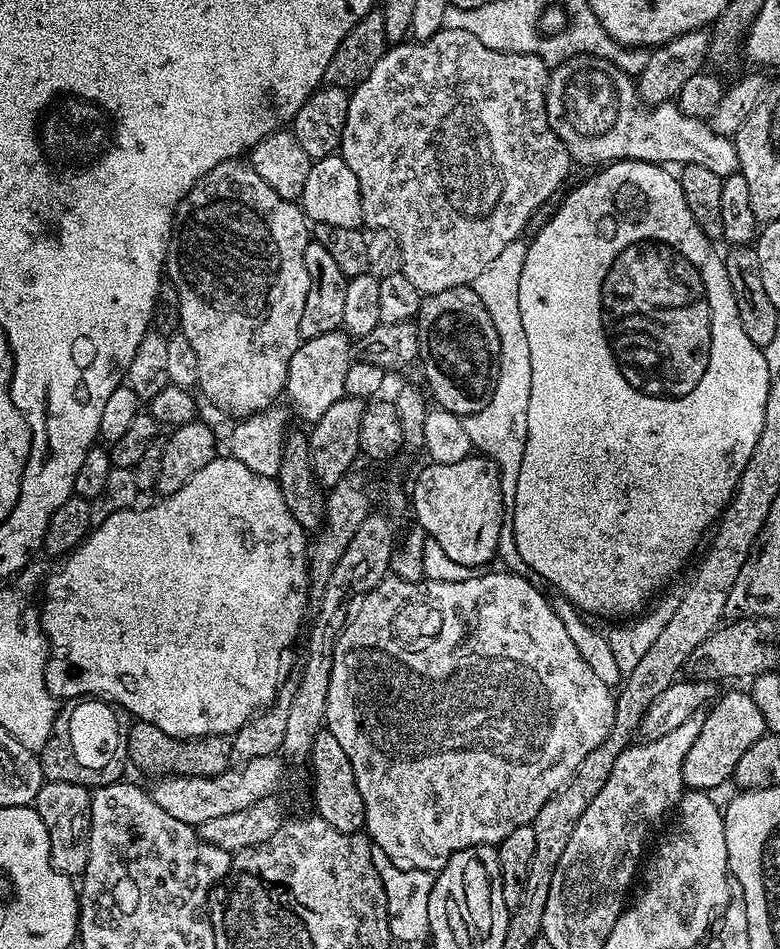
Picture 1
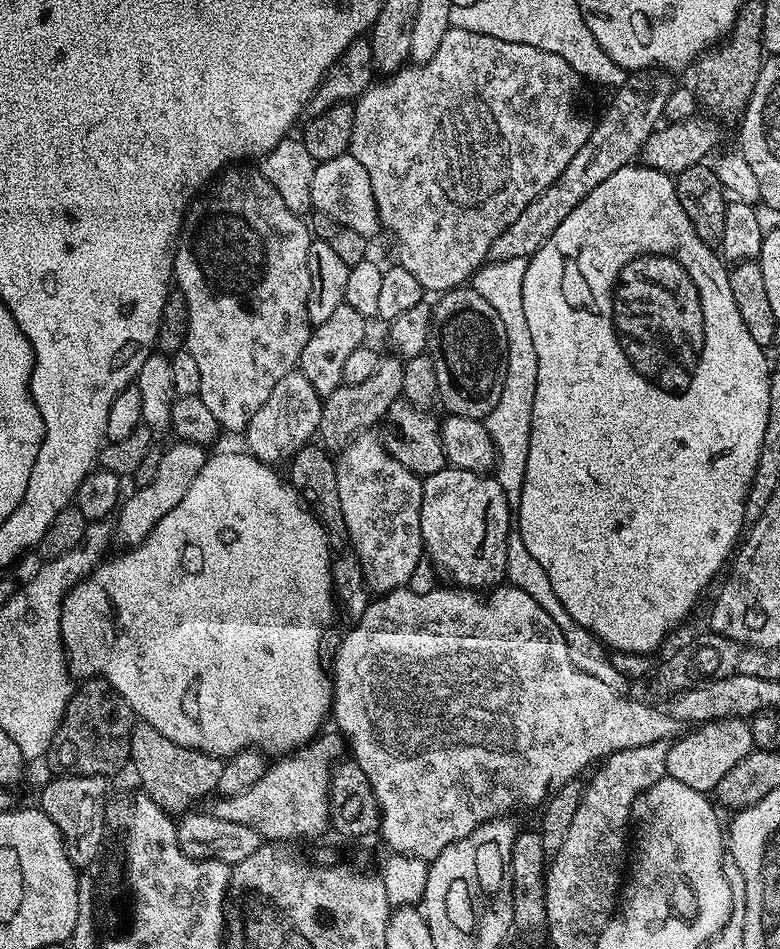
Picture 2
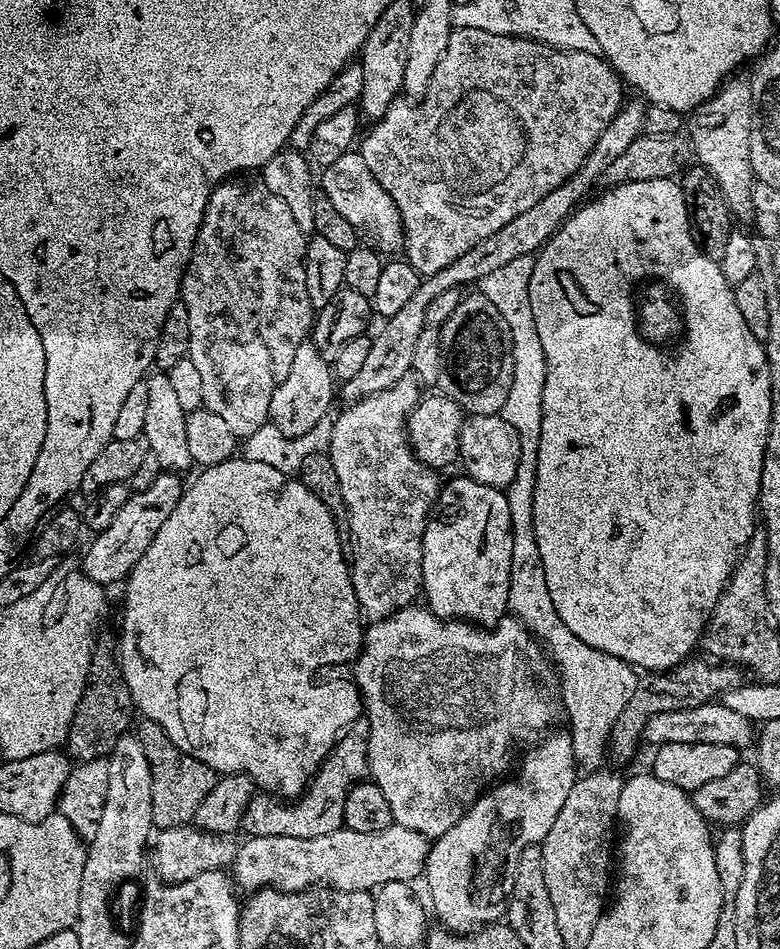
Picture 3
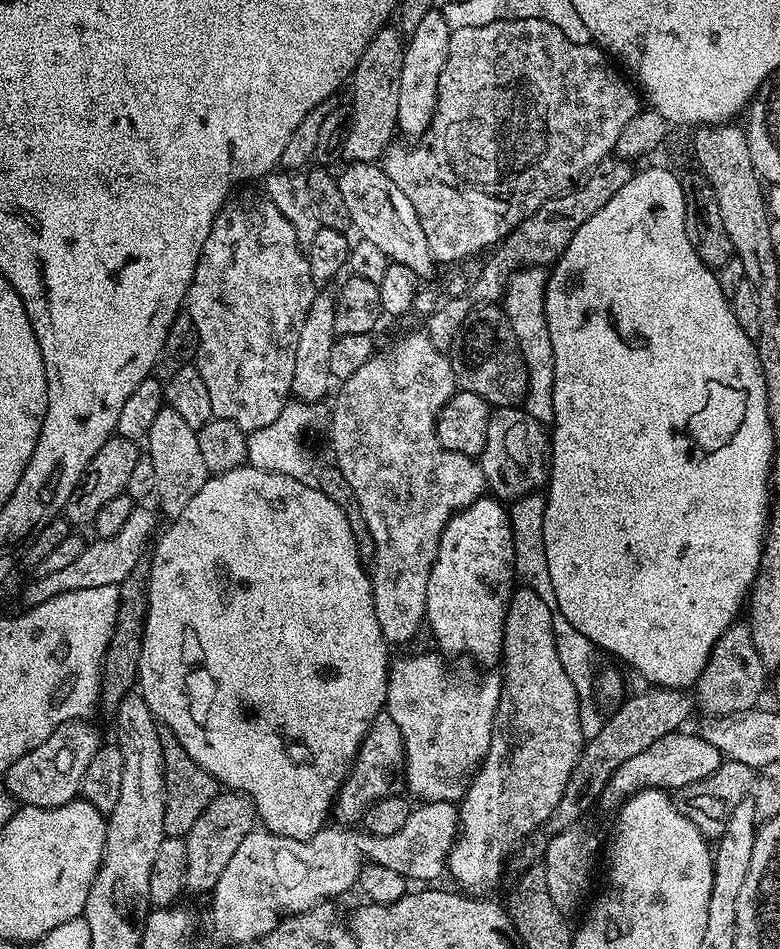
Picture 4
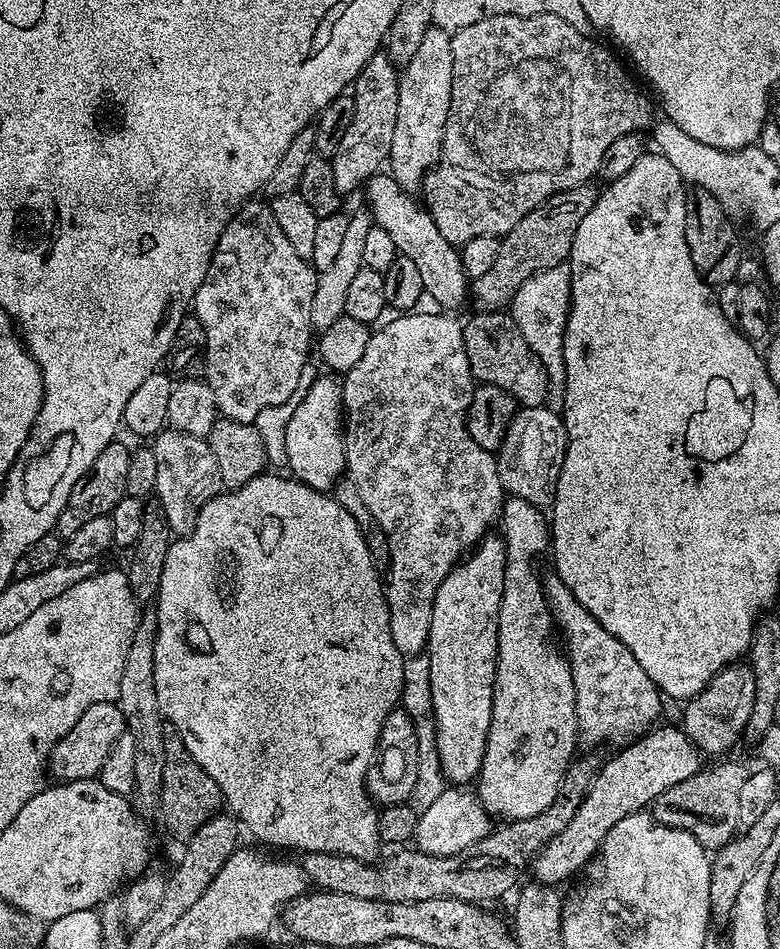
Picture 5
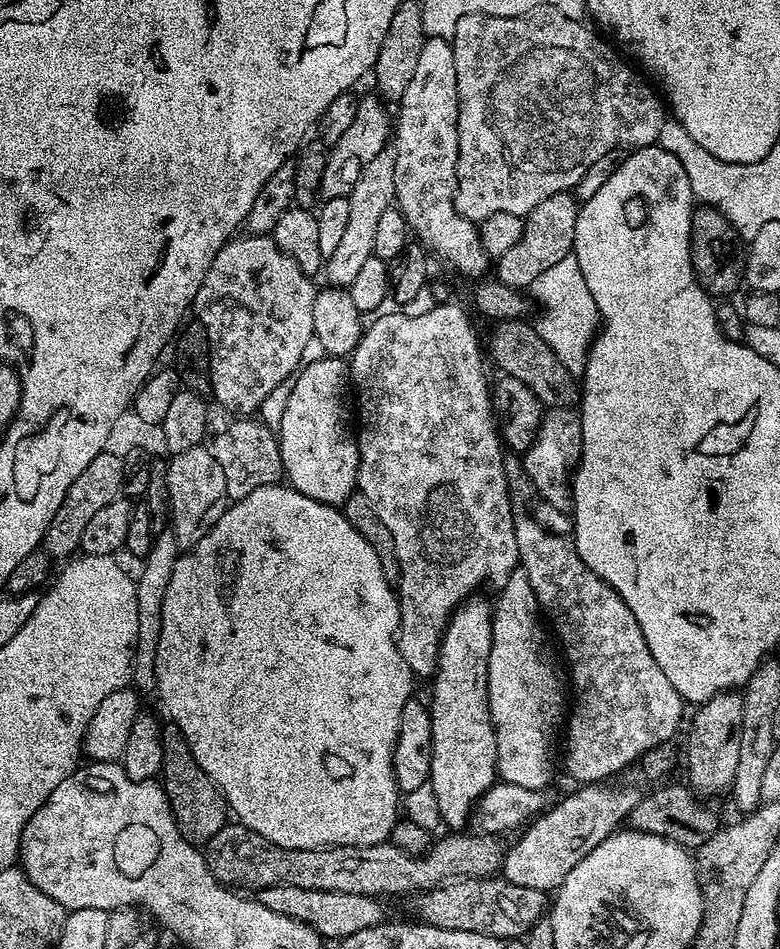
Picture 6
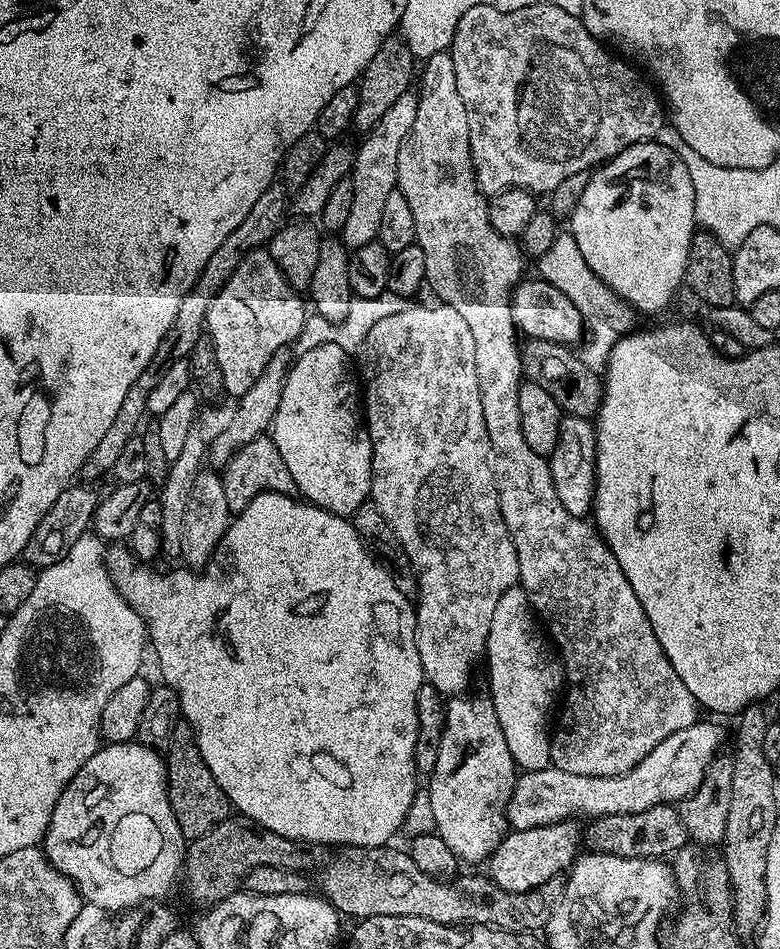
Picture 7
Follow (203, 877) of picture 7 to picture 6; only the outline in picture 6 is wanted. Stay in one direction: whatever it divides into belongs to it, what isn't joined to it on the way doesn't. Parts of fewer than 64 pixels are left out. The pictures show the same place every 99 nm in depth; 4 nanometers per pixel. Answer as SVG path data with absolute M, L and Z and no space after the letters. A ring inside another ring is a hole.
M229 822L224 825L222 830L218 830L218 834L214 834L214 838L210 838L206 845L206 859L208 861L208 869L214 874L214 878L225 886L236 886L232 884L249 884L253 890L259 890L270 886L271 884L289 884L290 886L302 886L306 890L326 890L327 892L341 892L342 894L362 894L363 896L371 896L373 898L385 898L384 896L400 896L403 892L407 894L415 894L417 892L425 892L427 888L437 888L440 884L457 878L466 876L494 876L501 871L506 844L503 844L501 837L496 834L477 834L475 831L465 831L463 834L448 834L452 836L444 836L435 841L432 847L424 853L423 856L411 856L406 854L398 846L394 846L391 842L383 844L375 844L374 846L342 846L341 848L311 848L310 850L290 850L286 846L274 846L274 842L270 842L270 838L262 838L262 834L258 834L254 830L250 830L245 824L239 822Z

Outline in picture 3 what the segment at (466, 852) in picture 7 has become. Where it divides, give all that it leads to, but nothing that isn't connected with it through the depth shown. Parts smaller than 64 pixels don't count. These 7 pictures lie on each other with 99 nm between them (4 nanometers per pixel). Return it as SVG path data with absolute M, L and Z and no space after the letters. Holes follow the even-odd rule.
M459 474L452 481L445 483L440 490L440 496L436 499L436 506L432 510L431 519L424 527L424 541L422 542L422 596L426 601L428 611L444 620L462 620L469 624L477 625L485 630L495 628L499 620L509 615L508 599L510 598L510 558L514 558L514 534L510 526L510 502L507 495L501 489L494 486L486 486L482 482L472 480L467 474Z

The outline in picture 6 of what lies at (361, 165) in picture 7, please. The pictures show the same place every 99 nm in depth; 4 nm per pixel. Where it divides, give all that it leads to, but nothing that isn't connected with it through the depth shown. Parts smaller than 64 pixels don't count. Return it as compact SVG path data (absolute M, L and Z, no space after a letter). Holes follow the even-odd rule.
M387 146L375 155L366 166L362 166L362 174L358 182L354 182L354 190L347 196L350 202L350 215L346 231L339 245L324 261L322 276L325 276L329 285L347 289L349 284L354 282L361 266L365 264L366 258L373 256L374 237L377 231L378 222L382 213L393 207L396 199L394 190L394 154L395 147Z

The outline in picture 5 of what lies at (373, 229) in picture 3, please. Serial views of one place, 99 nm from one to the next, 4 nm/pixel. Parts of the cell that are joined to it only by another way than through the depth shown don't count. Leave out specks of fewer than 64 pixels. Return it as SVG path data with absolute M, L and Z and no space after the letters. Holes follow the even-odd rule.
M390 174L370 177L366 185L367 192L368 200L372 203L370 215L375 227L386 230L386 234L390 234L394 241L397 253L410 258L410 262L418 266L424 290L440 303L441 309L456 310L452 308L462 307L464 300L466 304L470 296L470 281L460 261L459 251L446 242L446 238L442 238L427 207L413 193L398 186Z

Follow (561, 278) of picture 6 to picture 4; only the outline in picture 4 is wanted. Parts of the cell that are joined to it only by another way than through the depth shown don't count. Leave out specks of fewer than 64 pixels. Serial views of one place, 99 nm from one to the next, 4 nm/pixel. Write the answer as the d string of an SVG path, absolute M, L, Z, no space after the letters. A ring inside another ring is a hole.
M543 267L522 268L510 278L508 289L504 291L502 307L510 322L510 330L514 330L514 338L518 338L518 350L524 359L528 371L528 392L525 394L522 407L535 420L551 421L554 414L554 398L552 383L554 382L554 354L550 346L550 330L546 326L544 313L544 289L548 287L548 272Z

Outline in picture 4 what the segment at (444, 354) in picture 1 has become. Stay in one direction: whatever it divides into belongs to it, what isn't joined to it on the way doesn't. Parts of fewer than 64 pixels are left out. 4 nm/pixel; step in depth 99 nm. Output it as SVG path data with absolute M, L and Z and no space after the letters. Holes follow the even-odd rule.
M496 304L473 307L456 331L450 359L457 389L478 394L478 398L490 406L511 408L519 405L529 390L528 371L518 350L518 338L514 338L514 330L510 330L503 307Z

